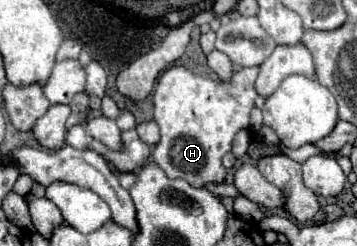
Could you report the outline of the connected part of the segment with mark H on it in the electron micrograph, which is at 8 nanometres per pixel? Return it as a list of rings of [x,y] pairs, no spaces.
[[[184,66],[168,68],[154,90],[154,120],[160,126],[160,142],[154,148],[154,162],[168,178],[182,178],[194,188],[206,184],[222,184],[226,168],[222,166],[224,152],[232,150],[232,140],[238,130],[248,126],[254,108],[254,80],[258,68],[240,68],[230,80],[212,80],[192,74]]]

